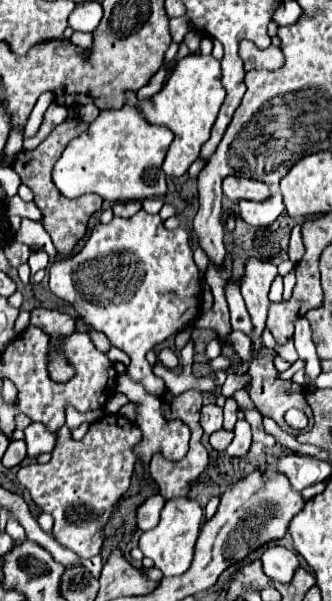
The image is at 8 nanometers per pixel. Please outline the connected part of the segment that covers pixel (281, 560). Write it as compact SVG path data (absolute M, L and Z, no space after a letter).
M268 546L262 554L262 570L274 582L290 582L298 568L298 556L284 546Z

